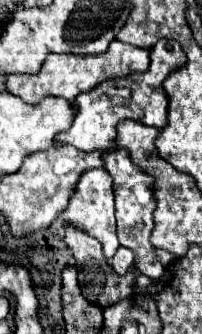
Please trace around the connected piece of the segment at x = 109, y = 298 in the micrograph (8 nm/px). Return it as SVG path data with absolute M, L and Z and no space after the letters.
M66 226L66 234L64 234L64 242L70 248L72 256L76 258L76 266L78 266L78 282L82 288L82 294L86 300L90 300L92 304L98 304L102 308L112 306L124 298L130 298L130 294L134 292L134 284L126 284L126 276L120 276L112 270L112 266L106 262L104 252L102 252L102 244L92 238L90 234L74 228L74 226Z

